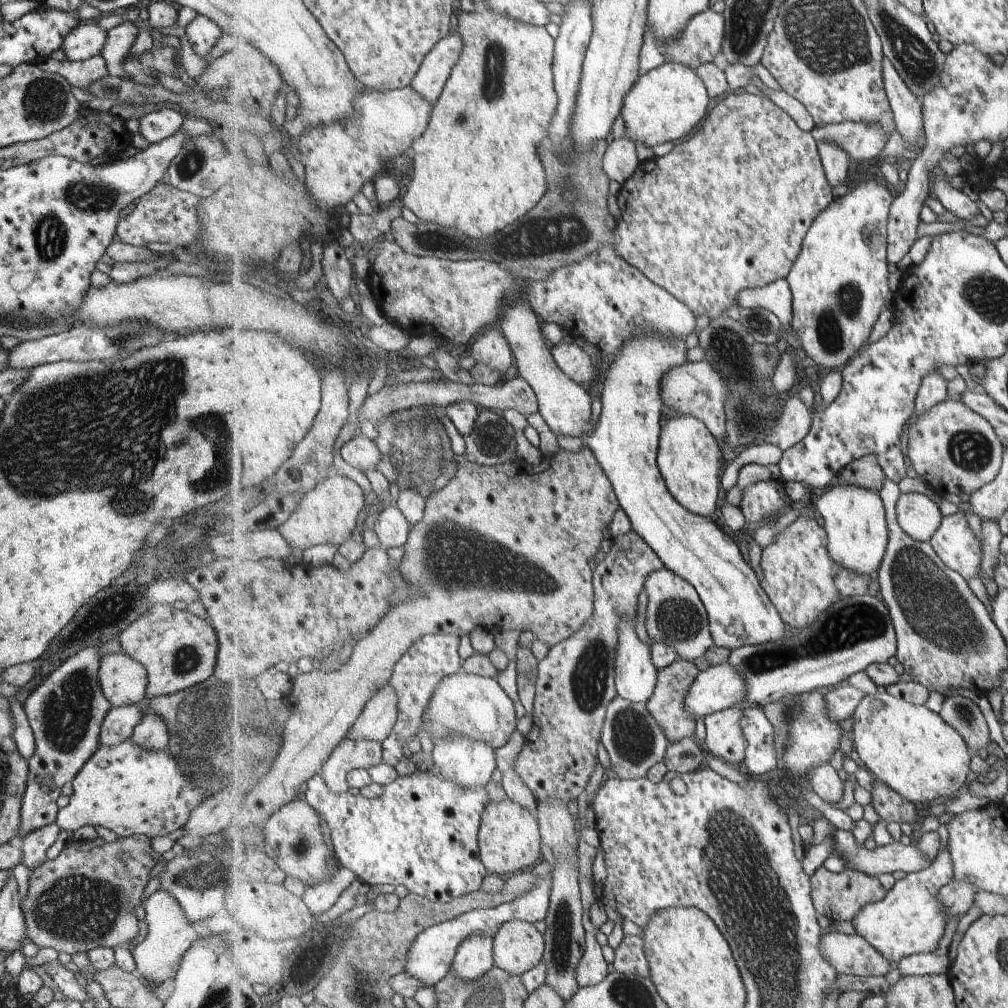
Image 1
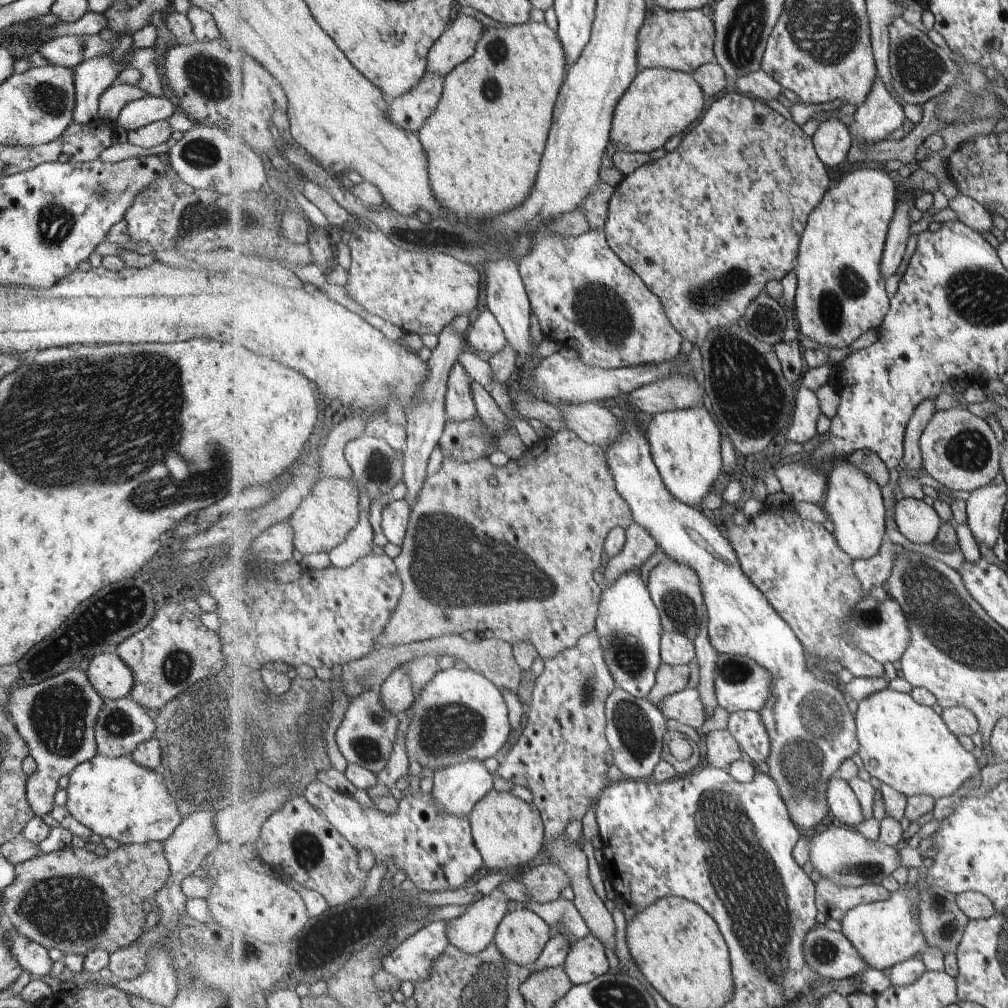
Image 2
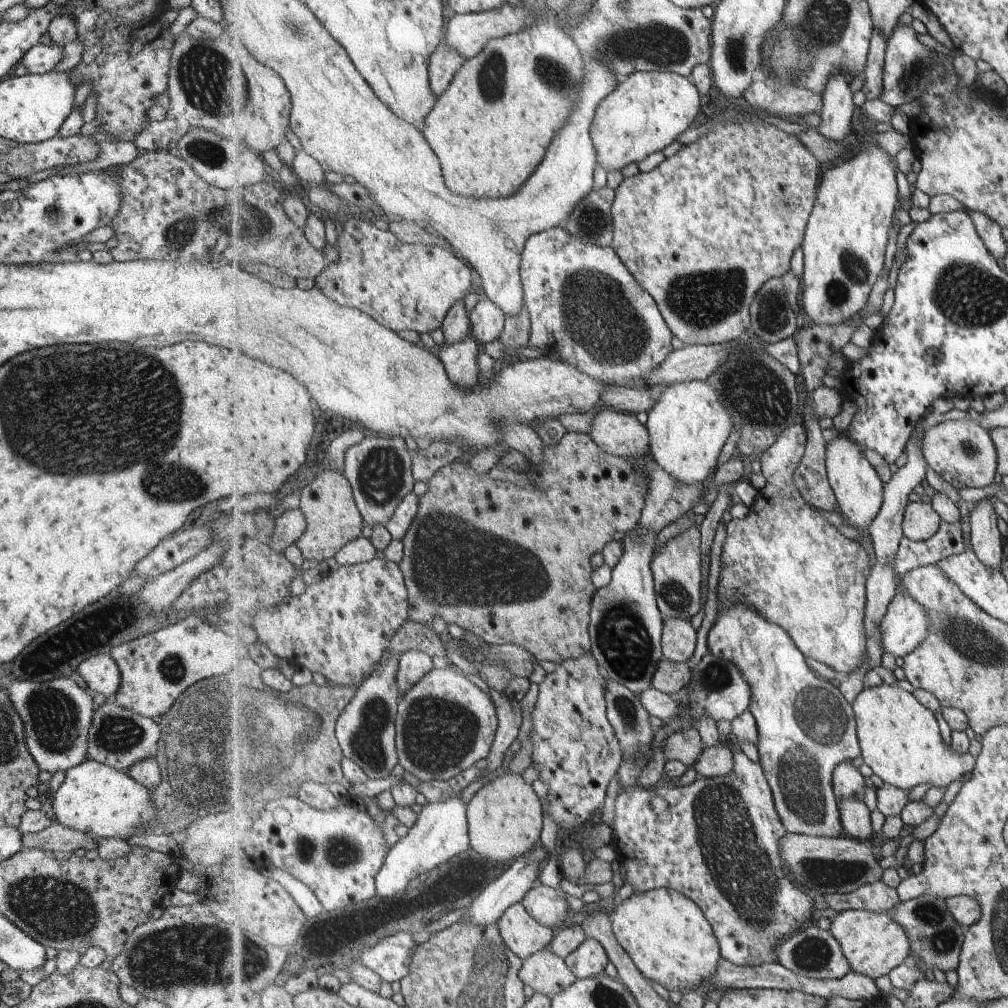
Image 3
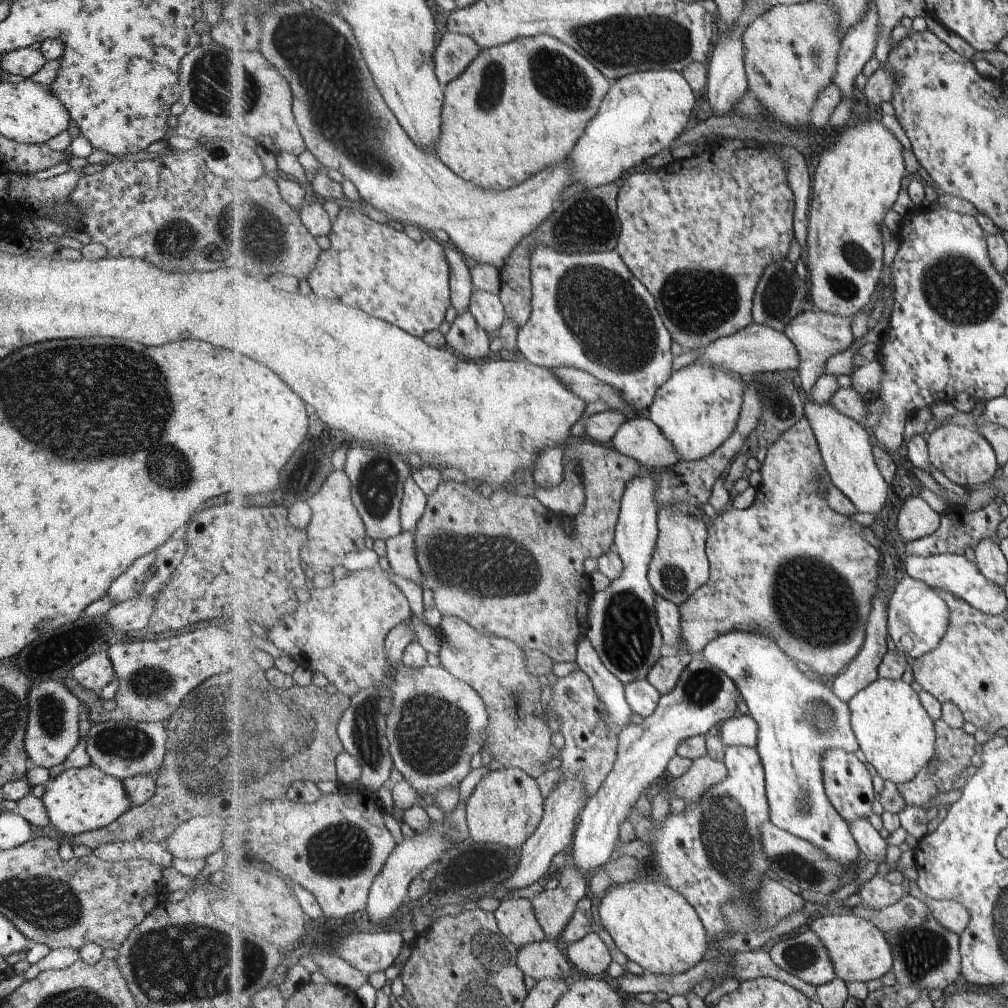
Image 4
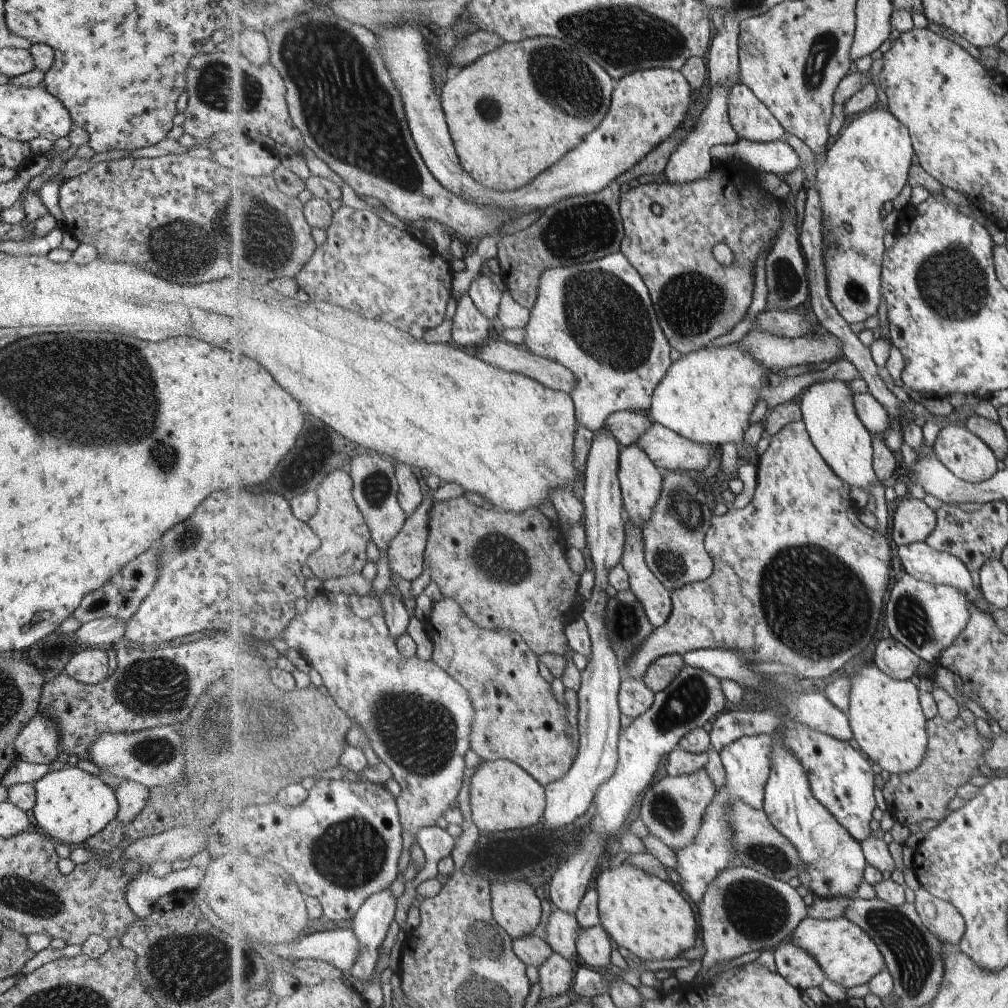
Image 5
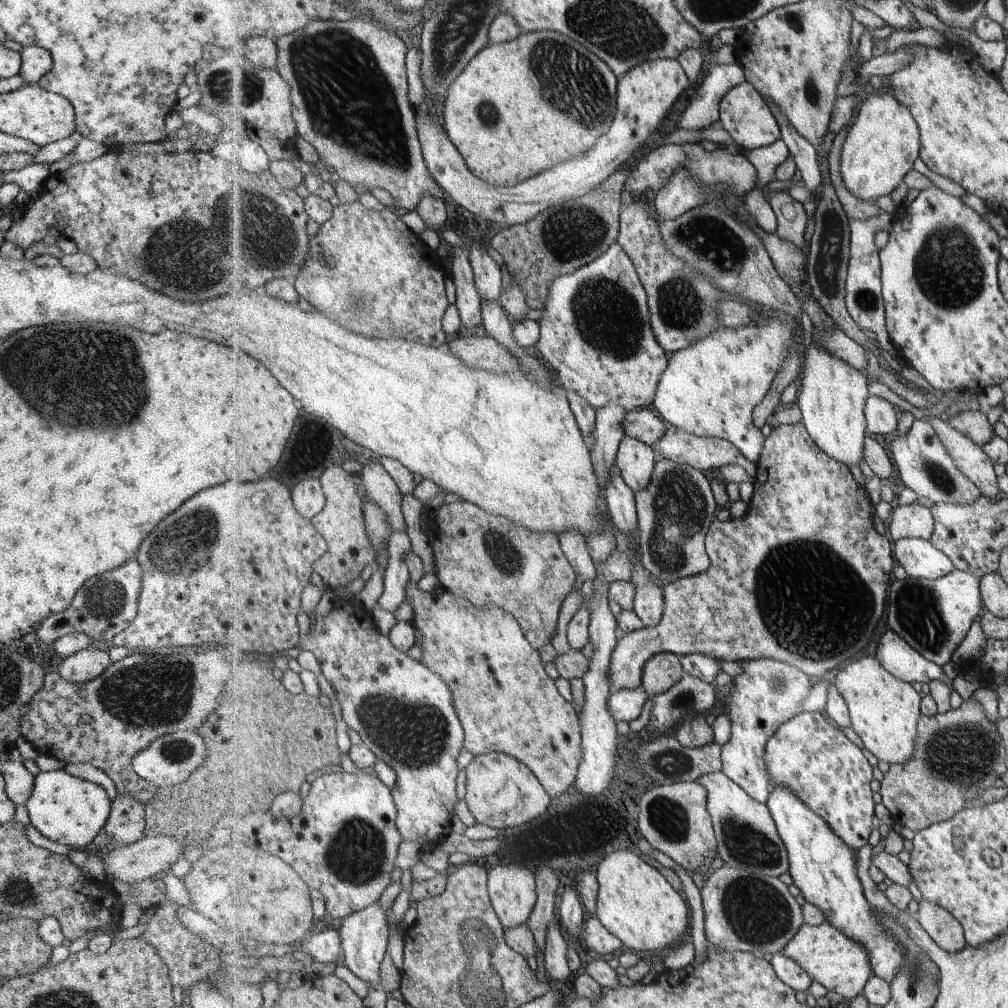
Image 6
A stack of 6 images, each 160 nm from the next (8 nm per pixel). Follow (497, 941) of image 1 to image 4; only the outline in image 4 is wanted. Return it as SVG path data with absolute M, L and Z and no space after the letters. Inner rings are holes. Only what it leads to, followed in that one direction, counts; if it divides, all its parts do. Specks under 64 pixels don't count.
M523 896L507 897L494 911L502 933L519 948L547 940L532 900Z

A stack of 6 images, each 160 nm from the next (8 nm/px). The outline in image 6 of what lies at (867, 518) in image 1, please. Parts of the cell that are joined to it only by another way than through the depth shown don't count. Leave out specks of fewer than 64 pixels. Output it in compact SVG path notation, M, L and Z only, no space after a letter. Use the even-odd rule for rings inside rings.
M805 345L807 356L804 362L803 377L801 379L801 389L798 396L798 405L801 407L804 416L804 425L815 442L830 456L848 467L864 459L866 450L866 438L868 434L868 422L866 419L866 404L869 396L867 388L867 377L859 369L845 362L842 358L837 358L827 349L822 349L819 345Z

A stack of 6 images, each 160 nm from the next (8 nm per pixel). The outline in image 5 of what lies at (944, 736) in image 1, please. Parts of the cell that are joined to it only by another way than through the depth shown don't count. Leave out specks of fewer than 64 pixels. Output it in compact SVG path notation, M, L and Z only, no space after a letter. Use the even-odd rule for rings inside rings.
M875 662L857 668L850 681L848 717L860 748L891 775L914 771L922 764L930 744L919 688L911 680L891 678Z

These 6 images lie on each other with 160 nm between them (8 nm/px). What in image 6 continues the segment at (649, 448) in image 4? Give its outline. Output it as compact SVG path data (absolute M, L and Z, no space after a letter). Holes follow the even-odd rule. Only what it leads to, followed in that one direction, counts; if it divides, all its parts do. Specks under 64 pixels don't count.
M671 424L663 438L657 442L659 451L672 461L679 464L688 464L694 466L697 470L711 470L711 468L722 469L729 465L738 465L747 470L749 476L755 478L757 466L749 461L739 450L739 447L730 440L722 438L698 437L696 434L687 432Z

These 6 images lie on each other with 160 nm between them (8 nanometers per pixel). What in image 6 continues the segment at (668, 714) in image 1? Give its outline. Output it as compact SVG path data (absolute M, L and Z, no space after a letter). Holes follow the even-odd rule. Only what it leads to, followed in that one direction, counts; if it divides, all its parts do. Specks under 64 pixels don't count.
M659 653L650 658L642 678L642 688L649 697L666 693L684 677L682 658L675 653Z

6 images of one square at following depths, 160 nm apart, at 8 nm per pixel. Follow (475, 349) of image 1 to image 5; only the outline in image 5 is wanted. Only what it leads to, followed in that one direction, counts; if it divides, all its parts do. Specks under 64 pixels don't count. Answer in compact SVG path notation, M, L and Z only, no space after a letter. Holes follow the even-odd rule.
M483 270L471 283L469 292L473 302L487 318L495 318L499 314L503 298L503 286L499 278Z

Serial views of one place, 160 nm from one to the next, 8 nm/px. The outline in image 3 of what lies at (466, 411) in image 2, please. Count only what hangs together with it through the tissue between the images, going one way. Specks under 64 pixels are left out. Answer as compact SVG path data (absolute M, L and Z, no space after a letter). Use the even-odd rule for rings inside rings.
M471 330L461 342L441 344L438 355L445 363L450 378L466 389L472 389L479 384L479 344Z

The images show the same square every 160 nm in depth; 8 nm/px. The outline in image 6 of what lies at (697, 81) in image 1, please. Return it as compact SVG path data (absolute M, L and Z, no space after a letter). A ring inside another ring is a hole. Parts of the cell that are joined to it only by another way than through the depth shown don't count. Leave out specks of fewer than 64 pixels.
M656 58L638 64L620 77L618 111L607 134L577 158L572 157L539 176L509 188L496 187L476 177L447 132L441 132L437 125L429 125L429 122L424 124L423 116L417 116L418 133L430 173L453 201L477 216L513 226L526 223L547 208L553 208L572 198L579 198L603 184L623 162L627 162L649 140L649 136L661 126L677 98L687 90L690 83L690 78L679 59Z

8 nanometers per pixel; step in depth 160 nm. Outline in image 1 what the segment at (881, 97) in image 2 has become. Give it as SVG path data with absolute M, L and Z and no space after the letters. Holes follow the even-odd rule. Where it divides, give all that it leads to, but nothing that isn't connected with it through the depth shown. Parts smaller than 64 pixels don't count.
M854 123L831 124L814 130L813 134L818 142L833 141L840 144L852 158L852 161L861 163L861 160L879 160L883 148L887 146L888 134L881 125Z

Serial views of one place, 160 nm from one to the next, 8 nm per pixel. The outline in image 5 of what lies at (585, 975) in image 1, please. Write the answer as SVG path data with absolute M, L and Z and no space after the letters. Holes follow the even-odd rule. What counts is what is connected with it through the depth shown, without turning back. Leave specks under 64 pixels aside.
M601 923L591 928L581 929L576 945L578 956L586 966L601 971L611 969L615 942Z

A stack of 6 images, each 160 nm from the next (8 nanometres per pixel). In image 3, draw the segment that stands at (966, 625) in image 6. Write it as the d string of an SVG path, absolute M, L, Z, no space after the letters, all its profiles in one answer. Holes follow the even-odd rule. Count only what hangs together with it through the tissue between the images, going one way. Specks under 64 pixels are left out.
M900 589L882 624L886 652L902 658L910 655L927 640L931 625L930 610Z

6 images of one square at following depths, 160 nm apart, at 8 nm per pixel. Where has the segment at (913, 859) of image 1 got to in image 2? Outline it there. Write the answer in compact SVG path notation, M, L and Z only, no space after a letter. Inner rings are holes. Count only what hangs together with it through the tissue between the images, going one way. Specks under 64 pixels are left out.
M831 825L824 830L812 832L809 847L809 862L814 877L831 879L840 887L862 887L880 885L885 876L899 868L899 848L892 847L880 840L870 840L863 834L845 826Z

